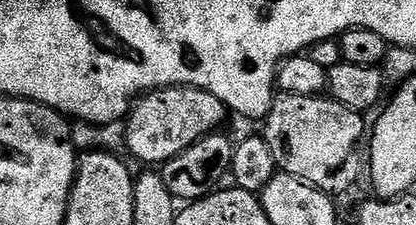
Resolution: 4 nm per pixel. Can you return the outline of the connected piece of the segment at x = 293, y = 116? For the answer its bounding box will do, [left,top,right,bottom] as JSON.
[263,94,367,193]

